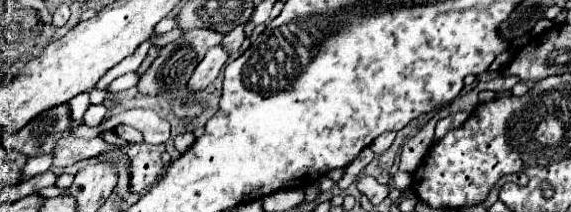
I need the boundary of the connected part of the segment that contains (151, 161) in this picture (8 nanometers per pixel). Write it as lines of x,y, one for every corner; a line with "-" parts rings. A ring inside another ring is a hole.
132,142
126,148
122,148
122,152
130,158
130,192
142,194
156,182
156,178
164,170
164,164
160,160
164,144
152,146
144,142
140,144

